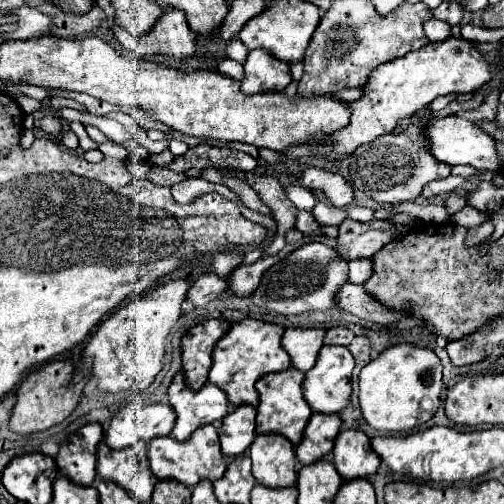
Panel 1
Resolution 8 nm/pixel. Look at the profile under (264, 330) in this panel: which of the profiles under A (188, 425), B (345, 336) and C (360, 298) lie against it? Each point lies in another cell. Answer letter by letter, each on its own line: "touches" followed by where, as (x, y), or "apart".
A: touches (221, 389)
B: apart
C: apart

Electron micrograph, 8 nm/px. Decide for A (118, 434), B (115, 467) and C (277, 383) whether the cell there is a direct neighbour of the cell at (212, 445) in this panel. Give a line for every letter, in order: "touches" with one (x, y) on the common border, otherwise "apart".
A: touches (158, 436)
B: touches (148, 463)
C: apart

